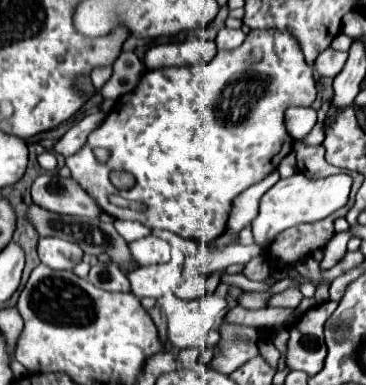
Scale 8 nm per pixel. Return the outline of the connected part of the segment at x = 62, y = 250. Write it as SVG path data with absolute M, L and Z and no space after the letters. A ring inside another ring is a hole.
M42 237L38 243L40 261L52 269L74 269L82 261L82 251L76 243L56 237Z

